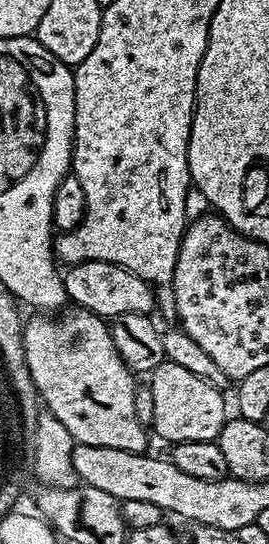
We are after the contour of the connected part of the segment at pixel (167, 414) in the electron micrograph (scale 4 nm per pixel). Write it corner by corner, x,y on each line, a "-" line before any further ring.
166,361
149,372
149,385
153,389
153,431
167,445
218,440
229,418
224,392
220,388
209,385
209,381
197,377
197,373
189,373
189,369
181,369
181,365

